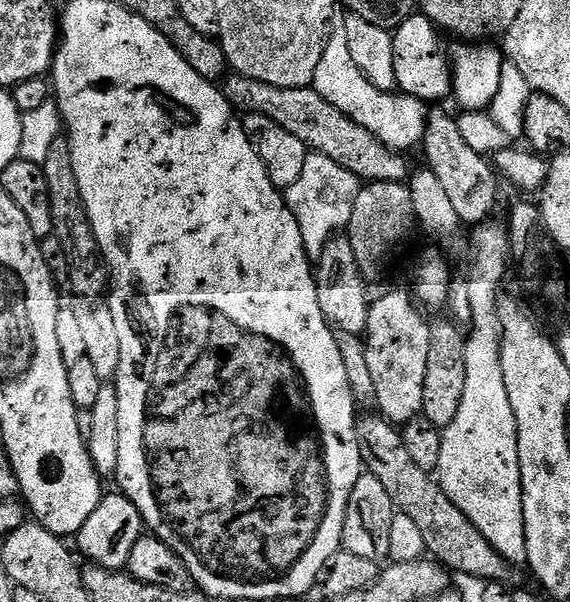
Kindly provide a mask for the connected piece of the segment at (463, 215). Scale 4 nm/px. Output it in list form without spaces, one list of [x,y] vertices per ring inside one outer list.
[[[436,106],[429,111],[425,134],[420,143],[424,148],[425,163],[441,181],[461,223],[477,226],[495,211],[500,178],[485,155],[474,151],[462,137],[457,119],[440,108],[443,107]]]

